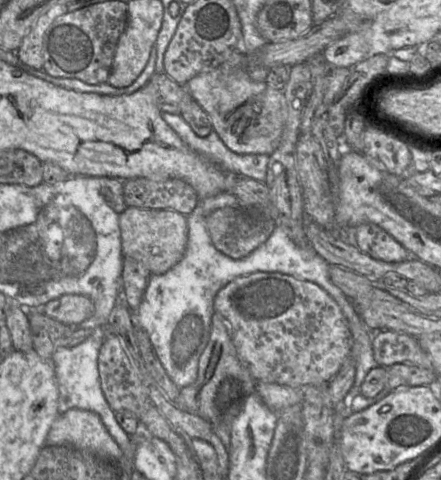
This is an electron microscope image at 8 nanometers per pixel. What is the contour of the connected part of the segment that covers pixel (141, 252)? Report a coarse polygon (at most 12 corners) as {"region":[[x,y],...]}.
{"region":[[127,207],[123,257],[151,275],[184,256],[187,216]]}

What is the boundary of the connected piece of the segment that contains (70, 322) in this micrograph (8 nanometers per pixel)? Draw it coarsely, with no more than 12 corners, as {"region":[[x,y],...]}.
{"region":[[68,294],[49,301],[43,313],[78,327],[94,314],[94,303]]}

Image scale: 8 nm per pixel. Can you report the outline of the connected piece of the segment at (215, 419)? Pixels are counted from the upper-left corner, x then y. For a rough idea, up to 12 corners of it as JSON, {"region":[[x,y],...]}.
{"region":[[214,312],[196,381],[176,405],[214,429],[233,422],[257,381],[231,324]]}

